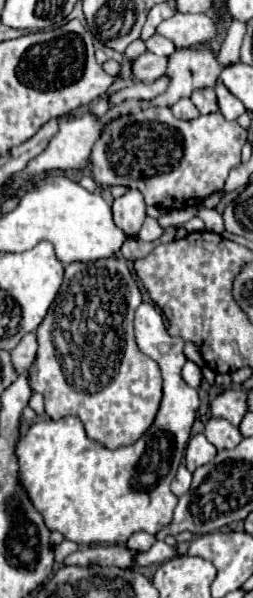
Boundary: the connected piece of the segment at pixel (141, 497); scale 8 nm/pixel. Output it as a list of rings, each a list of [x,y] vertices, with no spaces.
[[[142,303],[136,309],[134,319],[136,343],[144,355],[154,359],[162,369],[164,379],[164,397],[160,403],[160,411],[156,415],[154,425],[142,435],[134,445],[124,449],[104,449],[96,445],[96,441],[88,441],[84,427],[78,417],[64,417],[60,421],[38,421],[16,445],[18,457],[18,479],[24,487],[28,499],[36,507],[36,511],[44,517],[44,523],[50,531],[60,531],[64,539],[74,541],[78,545],[90,543],[110,543],[110,545],[126,545],[128,537],[136,531],[148,531],[156,535],[160,529],[168,527],[172,521],[172,511],[176,507],[178,497],[172,495],[170,483],[176,475],[176,469],[184,457],[184,449],[190,437],[192,423],[196,419],[196,411],[200,405],[196,389],[188,387],[180,377],[180,371],[186,363],[184,357],[184,341],[180,337],[170,337],[160,313],[150,303]]]

